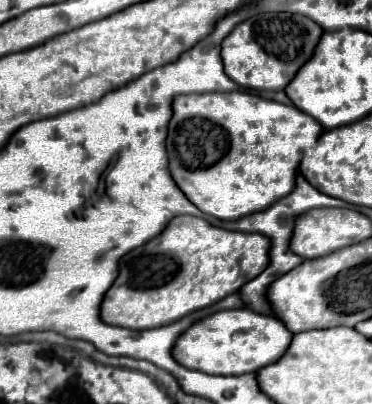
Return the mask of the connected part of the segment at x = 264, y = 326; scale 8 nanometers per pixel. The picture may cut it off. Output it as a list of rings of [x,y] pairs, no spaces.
[[[235,308],[209,314],[191,324],[175,340],[171,354],[181,366],[205,374],[247,374],[277,362],[281,352],[285,352],[291,344],[291,338],[293,334],[277,318],[257,314],[249,308]]]

